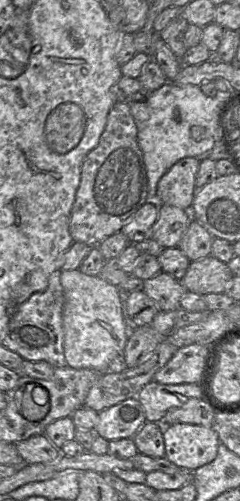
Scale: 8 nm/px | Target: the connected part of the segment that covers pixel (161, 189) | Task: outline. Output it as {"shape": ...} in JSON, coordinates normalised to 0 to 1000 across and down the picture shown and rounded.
{"shape":[[[763,315],[729,325],[663,359],[650,401],[792,421],[821,381],[813,355],[825,335],[825,315]]]}

